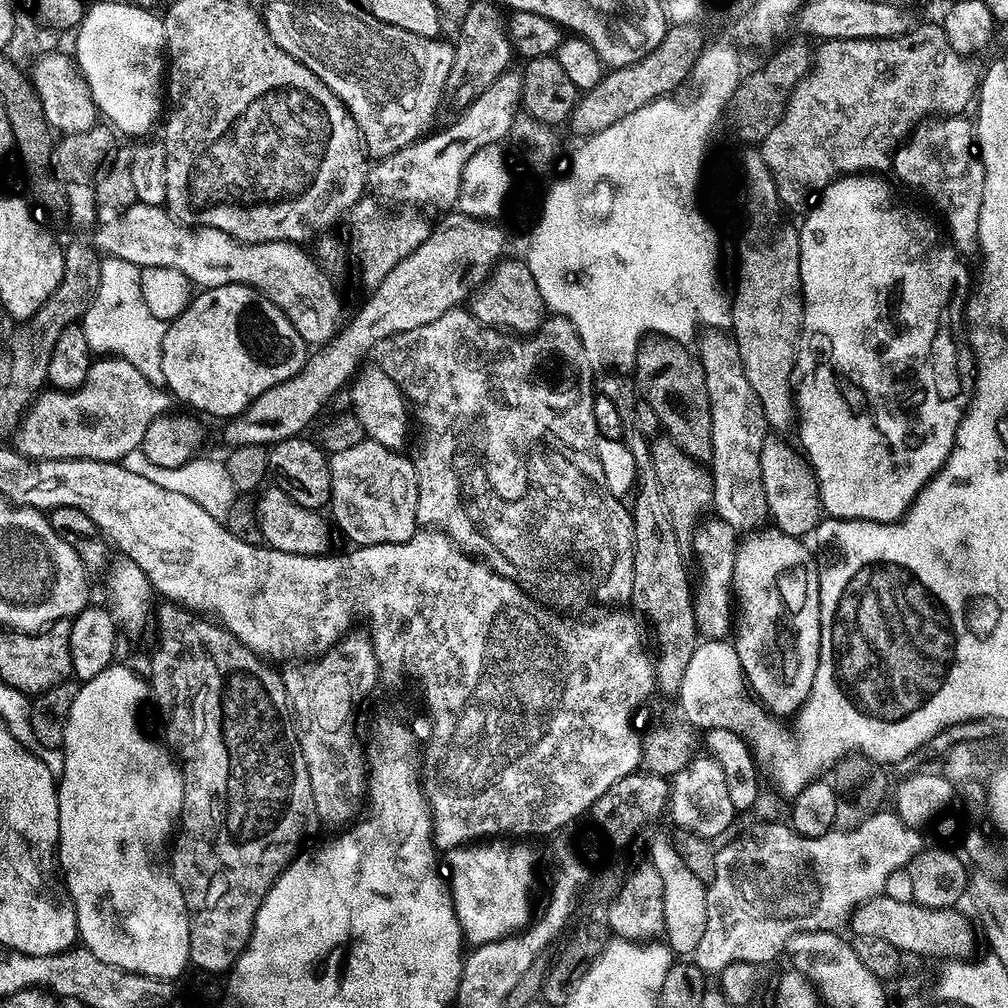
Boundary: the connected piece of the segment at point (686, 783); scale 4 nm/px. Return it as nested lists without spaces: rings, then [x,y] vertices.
[[[707,754],[693,755],[686,767],[678,770],[678,774],[670,780],[670,813],[671,823],[676,828],[685,828],[699,836],[709,838],[723,837],[732,819],[738,816],[734,802],[730,802],[730,794],[726,791],[726,774],[722,774],[722,766]]]

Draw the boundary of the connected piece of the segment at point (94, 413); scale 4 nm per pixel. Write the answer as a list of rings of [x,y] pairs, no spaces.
[[[120,357],[98,358],[80,388],[72,392],[51,389],[35,397],[17,427],[14,444],[28,459],[115,463],[140,447],[147,426],[171,409],[170,402],[171,395],[148,381],[130,362]]]

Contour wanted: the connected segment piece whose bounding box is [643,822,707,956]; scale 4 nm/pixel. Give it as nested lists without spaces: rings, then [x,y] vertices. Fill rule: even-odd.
[[[662,822],[651,823],[645,829],[643,836],[645,835],[646,844],[650,850],[649,863],[652,863],[658,874],[661,875],[663,882],[663,916],[666,942],[675,955],[688,954],[690,956],[695,953],[698,943],[702,940],[702,930],[705,928],[707,885],[703,884],[701,879],[688,869],[682,858],[679,858],[671,841],[673,831],[669,825],[666,826],[662,825]]]

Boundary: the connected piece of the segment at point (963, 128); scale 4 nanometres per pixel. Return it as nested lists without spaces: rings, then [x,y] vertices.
[[[962,116],[938,118],[921,123],[913,129],[913,133],[898,148],[893,155],[892,170],[906,184],[924,190],[932,196],[935,206],[946,218],[949,237],[976,236],[978,218],[980,217],[982,190],[985,184],[984,164],[979,157],[978,146],[975,142],[975,127],[973,123],[964,120]]]

